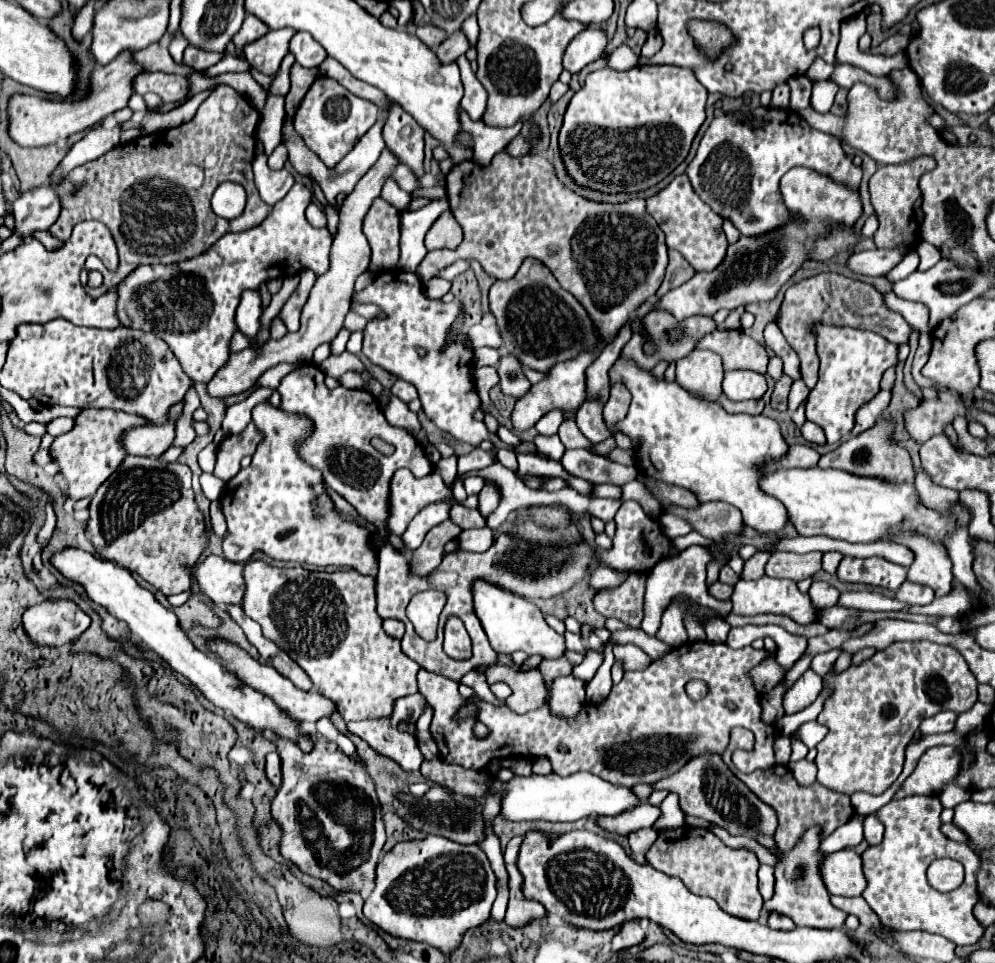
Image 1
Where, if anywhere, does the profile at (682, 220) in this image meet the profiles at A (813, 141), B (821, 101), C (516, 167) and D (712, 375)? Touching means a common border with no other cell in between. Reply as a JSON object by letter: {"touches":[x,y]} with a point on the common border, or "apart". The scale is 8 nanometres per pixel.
{"A":{"touches":[701,197]},"B":"apart","C":{"touches":[657,223]},"D":"apart"}

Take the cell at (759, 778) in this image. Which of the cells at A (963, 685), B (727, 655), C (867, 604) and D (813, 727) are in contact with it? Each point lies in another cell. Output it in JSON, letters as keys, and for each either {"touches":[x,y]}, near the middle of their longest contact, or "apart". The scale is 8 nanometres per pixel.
{"A":{"touches":[833,789]},"B":{"touches":[765,769]},"C":"apart","D":"apart"}

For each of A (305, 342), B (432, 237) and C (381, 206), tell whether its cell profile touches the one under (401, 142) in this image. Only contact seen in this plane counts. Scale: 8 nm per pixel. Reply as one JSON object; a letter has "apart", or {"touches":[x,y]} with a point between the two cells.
{"A":{"touches":[394,153]},"B":"apart","C":"apart"}

